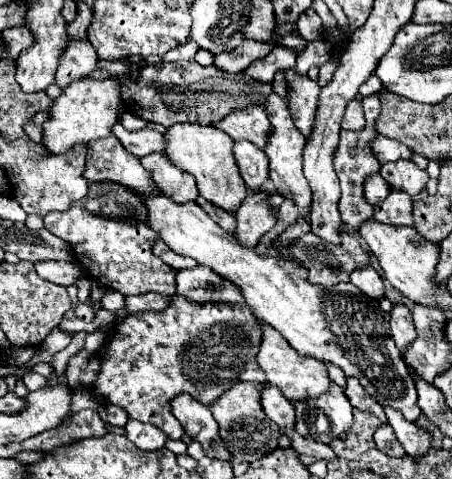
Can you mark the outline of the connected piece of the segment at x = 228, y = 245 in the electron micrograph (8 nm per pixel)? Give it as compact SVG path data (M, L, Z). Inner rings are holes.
M115 136L89 142L87 170L83 176L91 182L115 180L137 190L149 206L149 226L159 232L159 238L167 242L171 250L197 260L201 266L215 270L239 286L255 316L279 330L299 354L339 366L347 376L357 378L365 392L381 406L399 410L409 422L419 420L421 410L415 402L417 388L393 342L389 326L391 314L381 310L379 300L369 298L351 282L337 284L335 288L311 284L307 282L305 266L273 254L259 256L255 248L247 250L239 246L239 240L203 214L195 202L177 206L173 200L163 198L139 158L123 150L123 144Z

